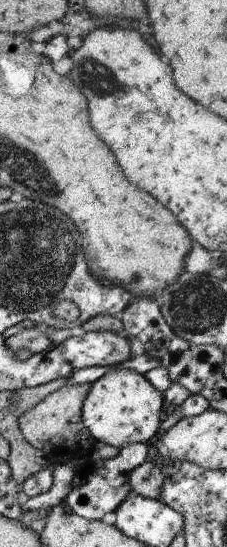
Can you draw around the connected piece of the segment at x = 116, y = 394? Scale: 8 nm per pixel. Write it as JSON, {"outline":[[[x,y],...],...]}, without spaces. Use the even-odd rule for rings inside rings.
{"outline":[[[124,366],[110,367],[97,379],[86,396],[82,410],[83,422],[91,436],[102,443],[123,448],[130,444],[148,444],[160,429],[160,411],[164,396],[141,372]]]}

